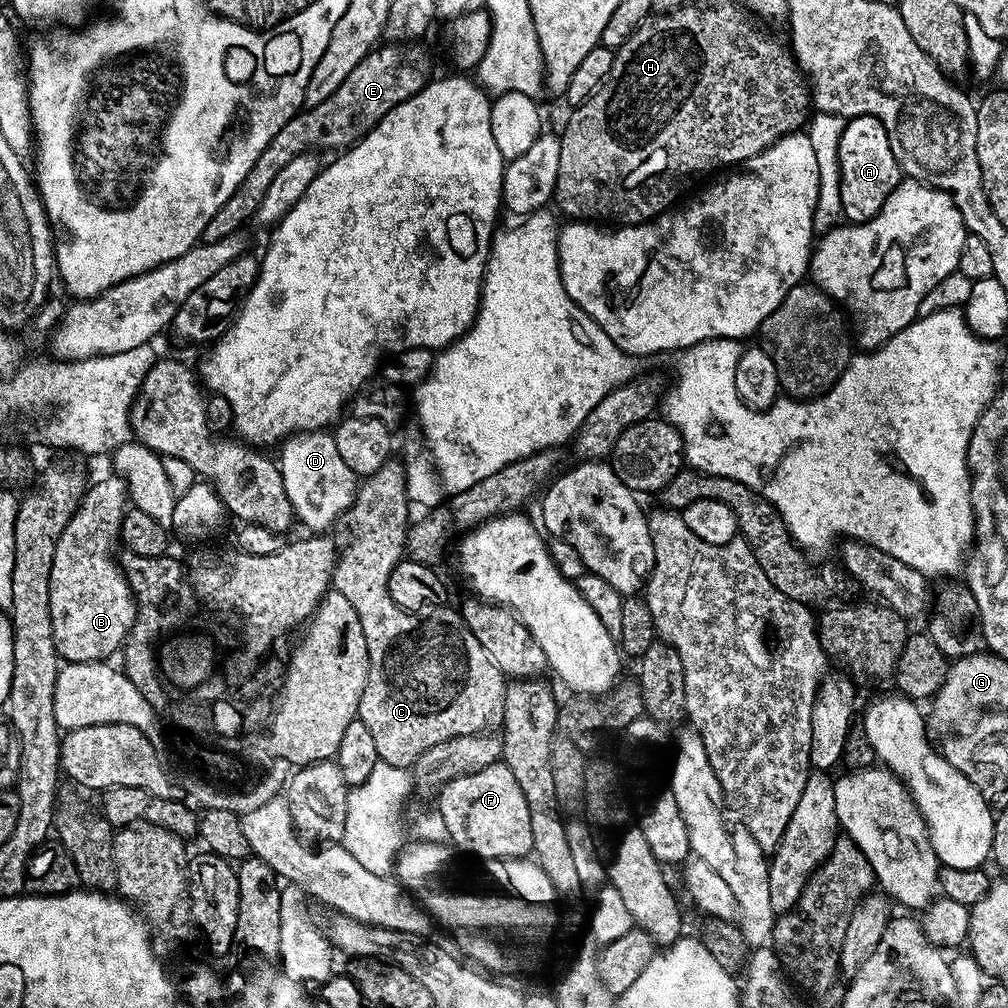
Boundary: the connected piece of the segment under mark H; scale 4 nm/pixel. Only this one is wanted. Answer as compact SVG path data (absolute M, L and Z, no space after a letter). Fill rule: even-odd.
M688 2L683 8L673 8L671 12L649 16L644 25L623 46L615 49L614 66L610 66L610 74L604 79L603 86L584 104L577 104L571 109L572 117L565 122L564 132L559 133L560 153L554 204L568 215L569 221L607 222L612 226L646 224L669 211L681 199L679 196L683 194L684 187L695 182L696 176L710 171L711 168L724 168L727 164L736 163L739 165L766 150L776 140L781 140L791 132L801 131L805 127L808 108L810 112L810 85L801 72L800 65L796 63L791 47L759 26L764 27L757 23L751 12L741 8L739 3L699 8L698 5Z

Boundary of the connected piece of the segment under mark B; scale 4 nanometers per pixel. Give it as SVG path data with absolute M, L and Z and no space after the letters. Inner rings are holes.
M108 474L105 480L100 480L96 485L89 487L84 493L84 499L80 501L80 506L76 513L70 518L70 522L66 522L66 530L58 538L58 546L54 546L54 562L50 566L50 626L54 626L54 646L56 647L56 655L61 661L70 663L94 663L96 661L107 661L108 656L112 656L121 651L126 634L130 630L130 626L136 621L136 599L132 596L132 591L128 585L127 578L120 571L119 563L111 556L112 547L117 547L120 538L120 527L124 513L129 507L128 488L124 485L124 481L115 474Z

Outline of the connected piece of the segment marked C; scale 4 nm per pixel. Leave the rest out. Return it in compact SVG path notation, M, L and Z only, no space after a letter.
M393 458L357 487L356 503L346 513L352 541L339 549L331 580L334 591L346 594L350 606L358 610L362 634L366 634L368 677L362 690L358 719L366 722L370 734L374 734L374 746L378 746L381 761L400 768L412 766L428 747L441 739L499 729L504 723L506 687L504 673L489 658L486 650L482 650L482 642L470 634L463 615L457 609L455 612L452 606L445 606L433 612L407 612L390 598L390 570L394 570L396 563L406 556L410 527L408 508L410 501L404 466L399 459Z

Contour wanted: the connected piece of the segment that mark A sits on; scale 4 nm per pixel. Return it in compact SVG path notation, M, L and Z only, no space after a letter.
M853 116L841 130L836 140L836 153L840 163L840 193L842 194L843 219L861 224L878 214L890 198L890 194L900 183L902 173L890 150L890 138L886 126L873 116Z

